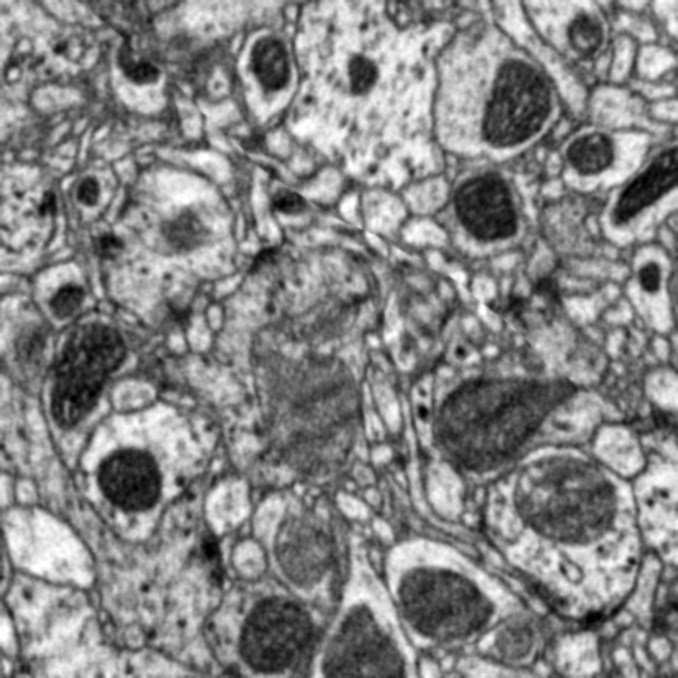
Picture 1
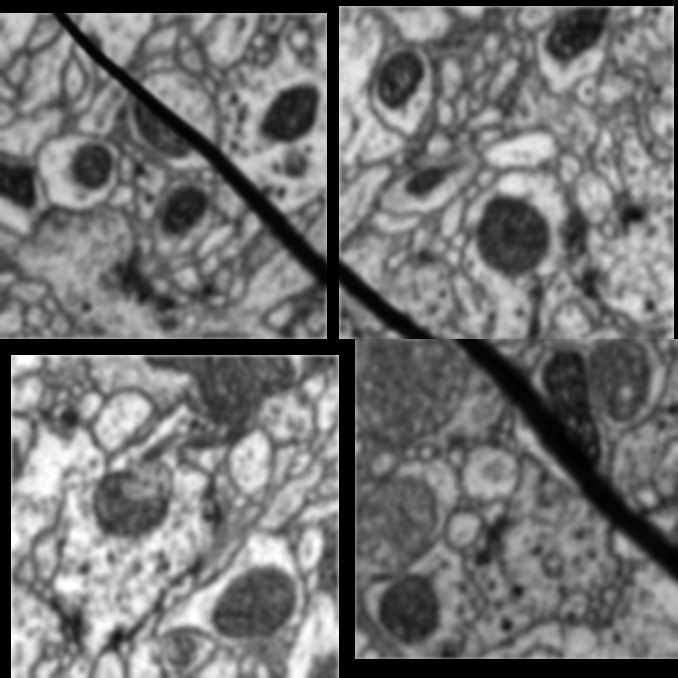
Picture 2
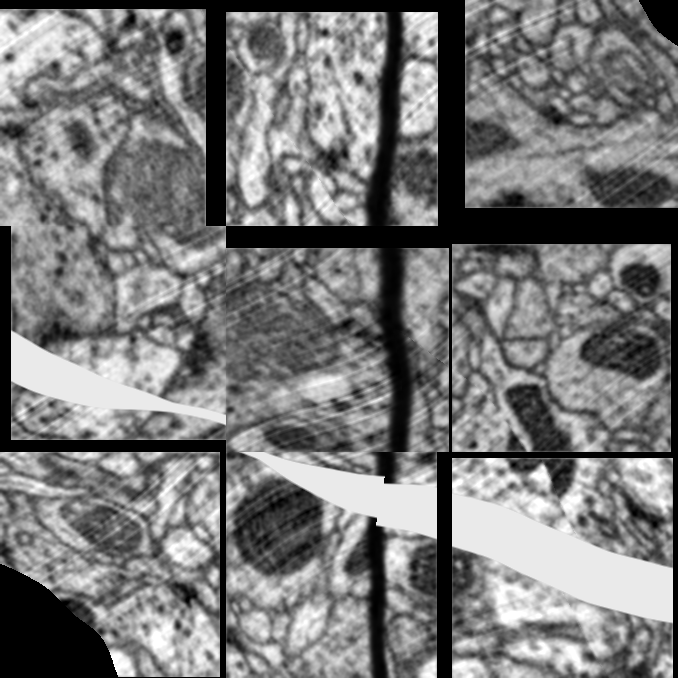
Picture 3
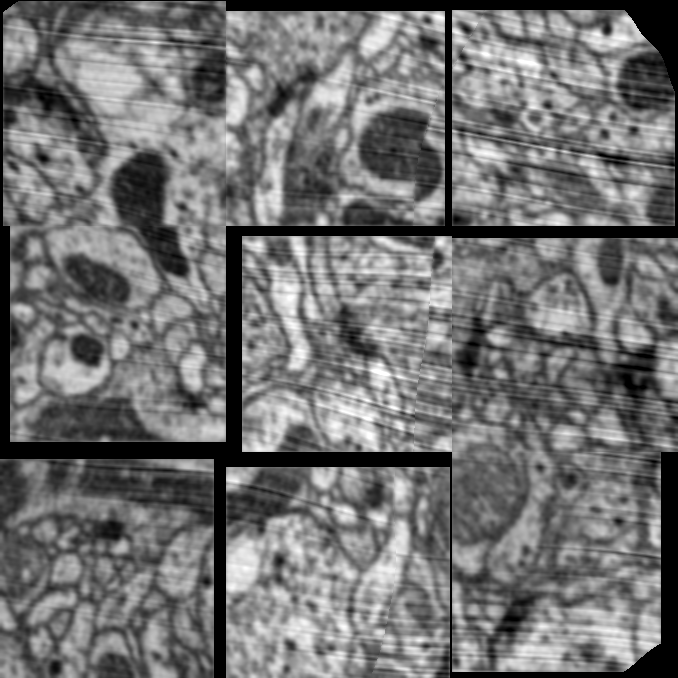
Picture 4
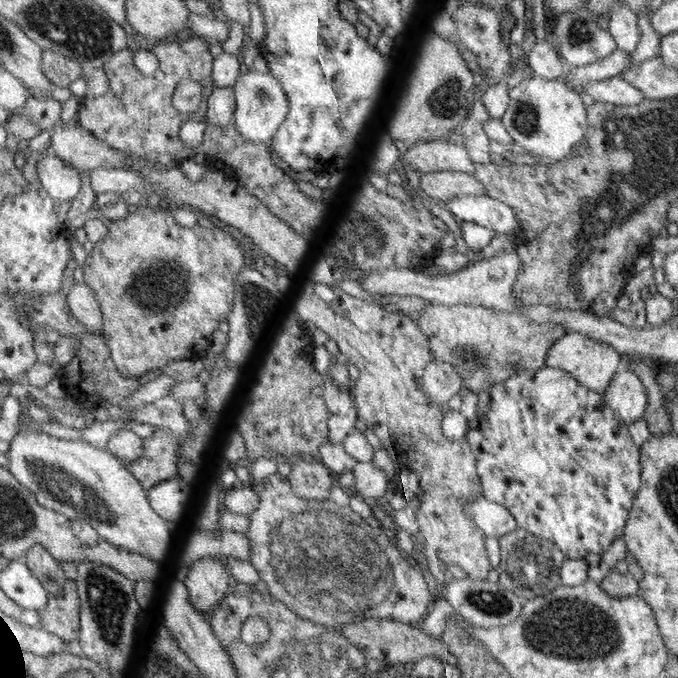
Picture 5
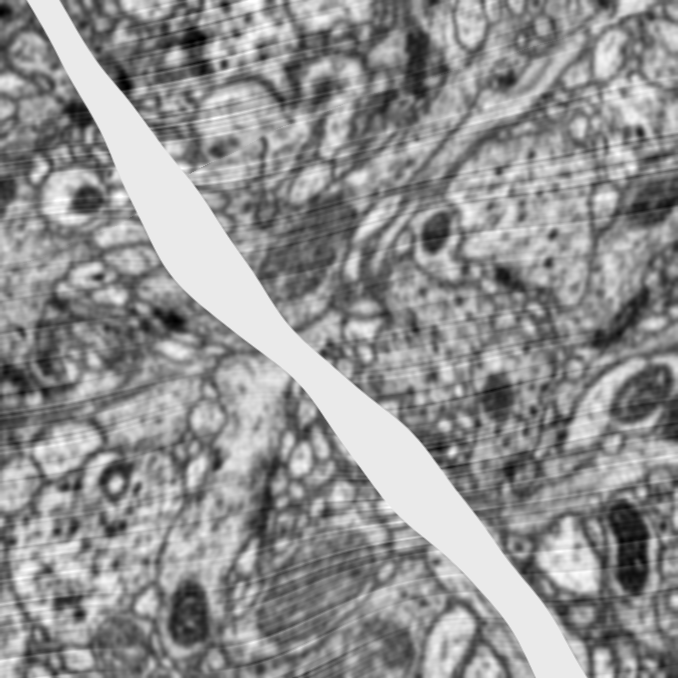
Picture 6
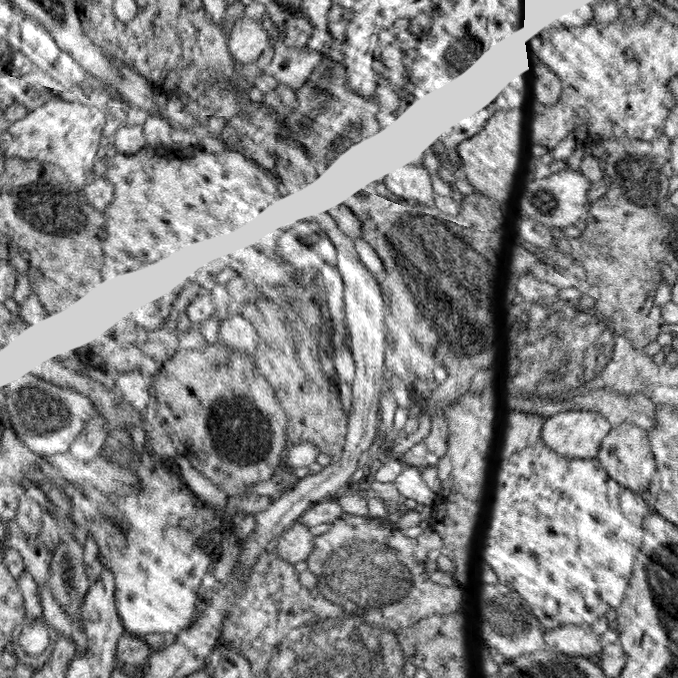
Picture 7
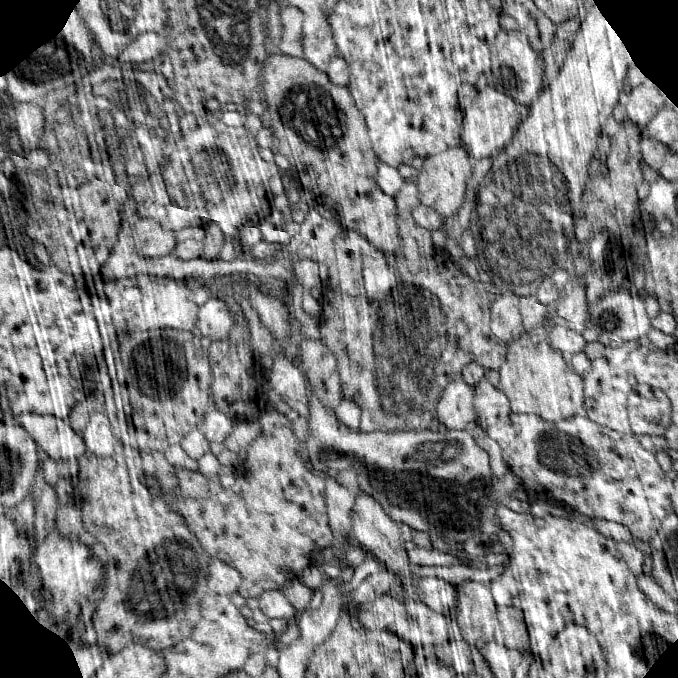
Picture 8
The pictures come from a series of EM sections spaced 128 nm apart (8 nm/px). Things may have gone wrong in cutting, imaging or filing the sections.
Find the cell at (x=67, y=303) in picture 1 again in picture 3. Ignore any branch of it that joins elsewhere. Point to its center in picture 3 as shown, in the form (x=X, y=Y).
(x=183, y=546)

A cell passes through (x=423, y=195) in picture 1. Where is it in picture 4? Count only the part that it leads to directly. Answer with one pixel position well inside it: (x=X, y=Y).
(x=170, y=307)

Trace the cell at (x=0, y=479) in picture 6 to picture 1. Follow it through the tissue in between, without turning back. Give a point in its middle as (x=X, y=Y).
(x=640, y=604)

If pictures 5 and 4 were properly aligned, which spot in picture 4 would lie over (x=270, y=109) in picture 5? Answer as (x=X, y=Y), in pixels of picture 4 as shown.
(x=218, y=90)

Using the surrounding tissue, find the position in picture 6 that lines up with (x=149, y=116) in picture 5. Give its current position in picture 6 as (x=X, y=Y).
(x=544, y=14)

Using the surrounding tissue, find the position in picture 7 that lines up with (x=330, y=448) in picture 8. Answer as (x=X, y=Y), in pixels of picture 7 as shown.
(x=327, y=235)

